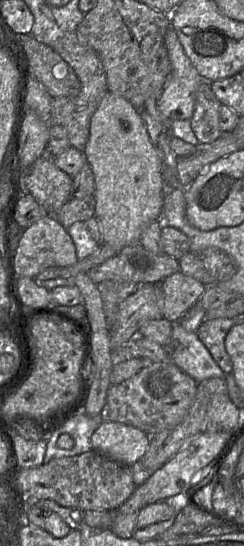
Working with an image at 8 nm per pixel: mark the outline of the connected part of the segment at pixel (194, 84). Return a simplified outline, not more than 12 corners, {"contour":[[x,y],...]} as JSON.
{"contour":[[173,27],[164,44],[171,73],[158,108],[190,120],[195,95],[211,83],[193,66]]}

